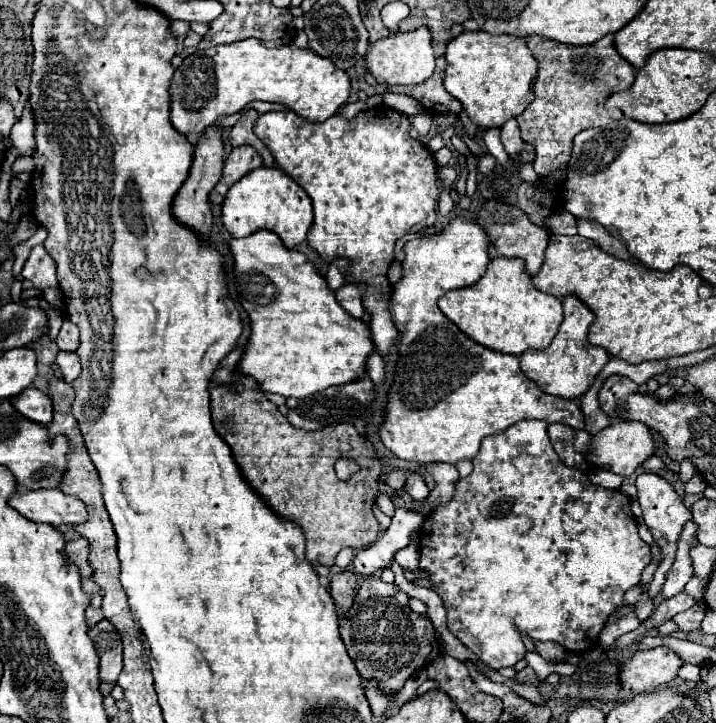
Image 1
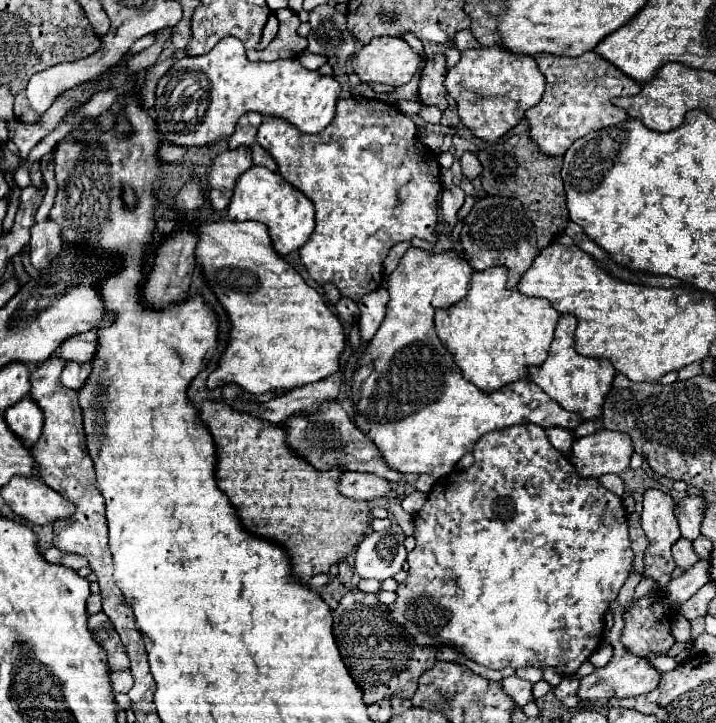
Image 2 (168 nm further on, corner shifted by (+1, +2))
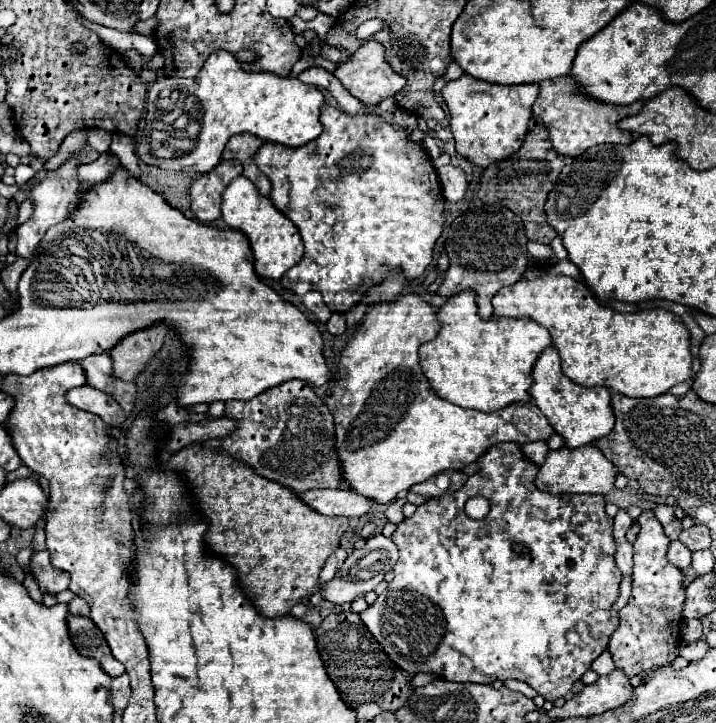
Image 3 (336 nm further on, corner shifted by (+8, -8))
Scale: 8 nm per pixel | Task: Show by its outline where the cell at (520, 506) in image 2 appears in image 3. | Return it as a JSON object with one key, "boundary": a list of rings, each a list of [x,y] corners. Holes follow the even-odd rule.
{"boundary":[[[500,443],[500,445],[496,445],[492,451],[486,451],[486,453],[478,459],[478,463],[480,463],[480,471],[478,471],[476,475],[472,475],[460,491],[444,493],[442,497],[432,497],[430,501],[426,501],[424,505],[420,505],[420,507],[416,509],[416,513],[414,513],[410,519],[404,519],[404,521],[396,527],[396,531],[392,533],[392,541],[398,545],[398,553],[400,553],[400,555],[398,555],[398,561],[396,561],[394,569],[392,569],[392,571],[394,571],[394,581],[388,583],[388,589],[386,589],[384,593],[378,595],[376,603],[368,605],[368,607],[360,613],[360,619],[362,619],[362,623],[368,627],[368,631],[374,635],[374,639],[380,643],[380,647],[382,647],[382,651],[388,655],[388,659],[390,659],[398,669],[402,669],[402,671],[406,671],[406,673],[434,673],[434,675],[438,675],[438,677],[444,677],[446,681],[456,681],[456,683],[484,683],[484,685],[490,685],[490,683],[494,683],[496,679],[500,679],[500,681],[506,681],[506,679],[520,679],[520,681],[528,683],[532,689],[536,689],[538,695],[542,695],[546,701],[556,701],[558,697],[564,697],[564,695],[570,691],[572,683],[578,681],[578,679],[590,669],[592,661],[608,647],[610,635],[618,629],[618,613],[612,611],[612,605],[616,603],[616,599],[618,599],[618,595],[620,595],[620,579],[622,579],[622,573],[618,571],[616,561],[614,561],[616,545],[614,545],[614,539],[612,539],[612,519],[604,513],[604,497],[602,497],[602,495],[548,495],[548,493],[540,491],[540,489],[532,483],[532,477],[536,477],[538,465],[534,465],[534,463],[530,463],[528,459],[522,457],[518,443]],[[474,495],[482,495],[482,497],[486,497],[486,499],[490,501],[490,513],[488,513],[488,517],[484,517],[484,519],[480,519],[480,521],[470,519],[470,517],[464,513],[464,503],[466,503],[470,497],[474,497]]]}

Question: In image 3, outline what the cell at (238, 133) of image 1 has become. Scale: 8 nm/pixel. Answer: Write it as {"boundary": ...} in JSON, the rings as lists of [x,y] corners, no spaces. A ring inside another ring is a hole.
{"boundary":[[[236,135],[226,145],[224,159],[238,159],[242,163],[242,167],[244,167],[242,175],[256,185],[260,195],[268,195],[270,193],[270,181],[262,175],[262,171],[254,163],[254,155],[262,147],[262,143],[264,141],[256,139],[254,135]]]}

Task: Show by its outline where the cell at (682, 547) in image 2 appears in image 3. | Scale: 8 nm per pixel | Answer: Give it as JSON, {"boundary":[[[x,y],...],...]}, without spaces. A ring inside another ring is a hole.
{"boundary":[[[672,541],[670,549],[668,549],[668,559],[670,563],[674,563],[678,569],[686,569],[690,565],[690,557],[692,553],[680,543],[680,541]]]}

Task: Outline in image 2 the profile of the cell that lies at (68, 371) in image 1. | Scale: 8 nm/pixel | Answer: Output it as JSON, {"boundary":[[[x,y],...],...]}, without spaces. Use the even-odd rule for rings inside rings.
{"boundary":[[[65,361],[63,373],[61,373],[61,383],[69,389],[81,389],[85,379],[91,373],[91,365],[89,363],[77,363],[77,361]]]}

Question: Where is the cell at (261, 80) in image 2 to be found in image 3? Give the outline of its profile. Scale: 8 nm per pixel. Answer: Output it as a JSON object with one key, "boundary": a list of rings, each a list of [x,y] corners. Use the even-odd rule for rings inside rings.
{"boundary":[[[214,51],[194,79],[160,77],[148,93],[148,117],[154,115],[156,99],[162,89],[178,89],[196,97],[196,101],[200,103],[200,131],[190,153],[178,153],[166,159],[156,157],[150,139],[140,139],[136,149],[140,161],[146,165],[156,165],[160,169],[210,173],[220,163],[228,139],[240,133],[250,133],[262,141],[278,143],[284,147],[302,147],[322,133],[318,117],[324,97],[314,85],[306,85],[298,79],[278,77],[272,73],[248,73],[228,51]]]}

